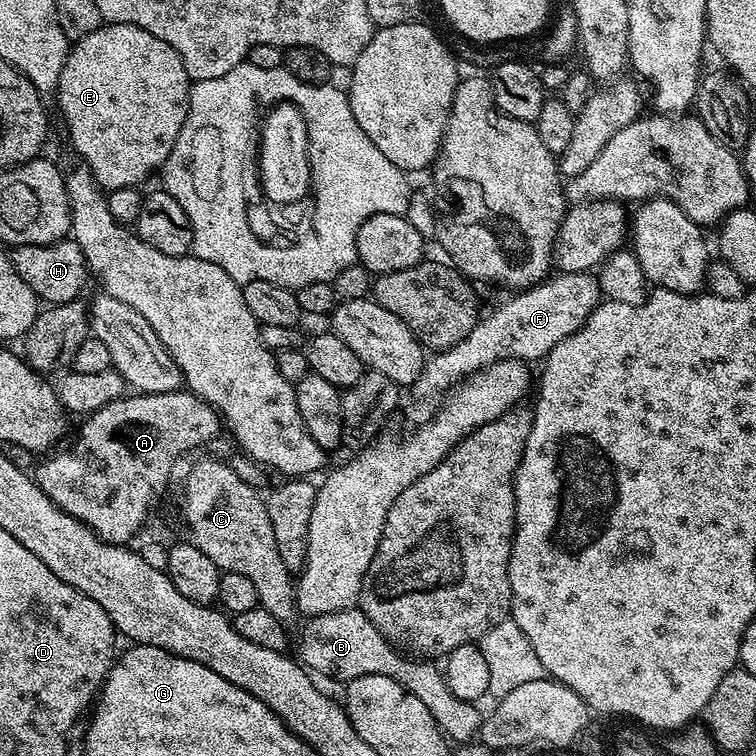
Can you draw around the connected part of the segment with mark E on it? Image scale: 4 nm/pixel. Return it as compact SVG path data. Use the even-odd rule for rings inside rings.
M105 23L94 30L94 34L86 34L86 38L69 47L54 99L72 135L76 152L84 159L81 160L83 167L92 171L101 189L134 188L143 185L143 180L155 168L156 171L163 169L170 150L174 150L178 130L182 130L182 122L186 122L192 85L174 46L133 24Z

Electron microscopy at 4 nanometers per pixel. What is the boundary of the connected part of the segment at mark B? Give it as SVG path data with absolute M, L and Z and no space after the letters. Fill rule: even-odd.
M353 606L350 608L343 608L342 610L334 610L332 613L322 613L320 616L311 617L307 621L309 624L299 629L300 632L300 653L298 653L298 659L305 668L308 669L309 673L315 674L317 677L325 676L328 680L341 680L341 682L347 682L353 680L354 678L362 678L366 674L382 674L386 678L394 678L394 682L401 684L406 690L410 690L414 694L414 698L418 698L421 702L426 705L426 710L430 710L430 714L436 719L436 725L440 727L440 731L448 737L449 741L452 742L468 742L473 739L479 733L480 725L482 723L482 712L479 712L477 705L475 703L468 703L466 701L460 701L458 698L451 693L448 689L447 682L445 680L445 673L435 668L435 663L432 662L420 662L424 664L415 664L412 660L406 660L404 657L399 656L397 649L393 647L390 641L385 638L382 633L378 630L378 626L374 626L374 622L370 622L370 618L366 618L366 614L360 611L359 607Z

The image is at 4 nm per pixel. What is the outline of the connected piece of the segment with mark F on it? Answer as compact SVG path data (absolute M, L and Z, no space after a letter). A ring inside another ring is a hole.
M592 272L552 274L532 288L525 288L509 296L512 297L505 304L498 305L489 316L487 313L483 318L477 320L474 330L470 330L470 334L466 334L466 338L462 338L462 342L437 351L425 359L424 369L421 370L420 377L417 378L414 385L414 391L416 391L418 399L437 399L436 401L439 401L441 397L451 392L464 377L473 376L476 372L481 372L483 368L499 360L543 361L548 352L554 350L554 346L558 346L558 342L562 342L562 338L573 336L583 326L586 318L590 316L593 310L596 309L596 305L601 303L602 300L600 281Z

